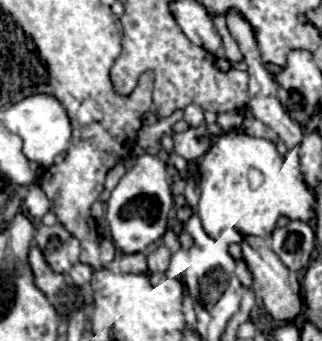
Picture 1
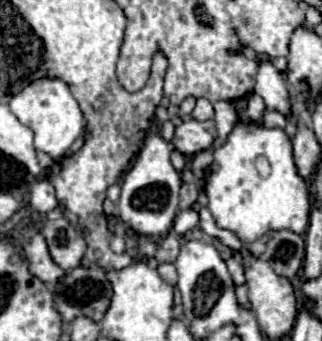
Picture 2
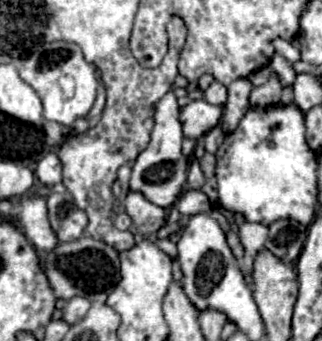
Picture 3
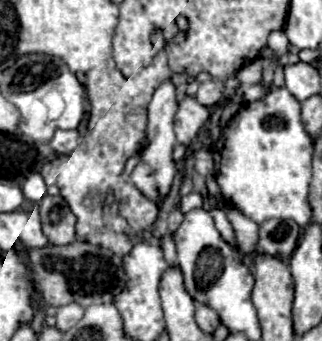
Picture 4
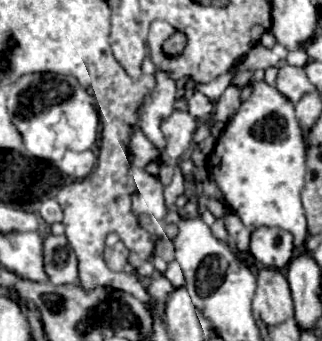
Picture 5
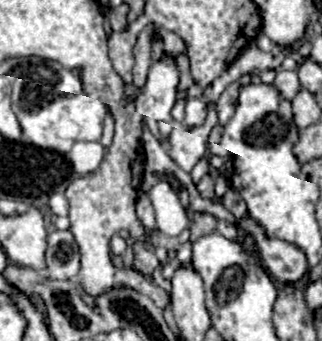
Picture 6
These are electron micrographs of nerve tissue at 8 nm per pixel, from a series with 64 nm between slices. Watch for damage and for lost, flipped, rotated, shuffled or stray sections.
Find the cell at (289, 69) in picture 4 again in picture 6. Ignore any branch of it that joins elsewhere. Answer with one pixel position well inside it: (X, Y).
(287, 82)

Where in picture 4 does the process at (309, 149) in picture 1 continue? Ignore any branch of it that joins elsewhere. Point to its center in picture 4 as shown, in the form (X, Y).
(316, 111)

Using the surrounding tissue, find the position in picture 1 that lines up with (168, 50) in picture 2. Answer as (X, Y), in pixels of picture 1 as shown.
(160, 58)

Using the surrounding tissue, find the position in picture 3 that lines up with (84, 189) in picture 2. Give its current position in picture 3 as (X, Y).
(91, 162)

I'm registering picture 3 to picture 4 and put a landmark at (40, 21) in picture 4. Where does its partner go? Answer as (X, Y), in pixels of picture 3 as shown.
(58, 4)

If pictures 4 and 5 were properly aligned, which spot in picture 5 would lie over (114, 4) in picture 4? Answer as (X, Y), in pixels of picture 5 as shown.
(110, 3)

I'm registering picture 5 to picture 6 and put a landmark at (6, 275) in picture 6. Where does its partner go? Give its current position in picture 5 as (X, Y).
(1, 282)

